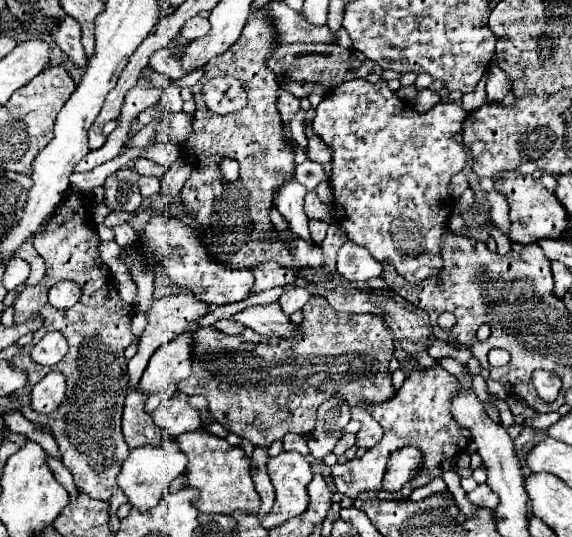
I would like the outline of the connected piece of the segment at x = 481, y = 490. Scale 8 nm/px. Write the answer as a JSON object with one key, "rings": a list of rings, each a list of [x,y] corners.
{"rings":[[[486,483],[478,485],[472,493],[468,493],[468,499],[470,499],[474,505],[486,507],[486,509],[490,509],[490,511],[494,511],[494,509],[496,509],[496,503],[498,503],[496,493],[494,493]]]}

